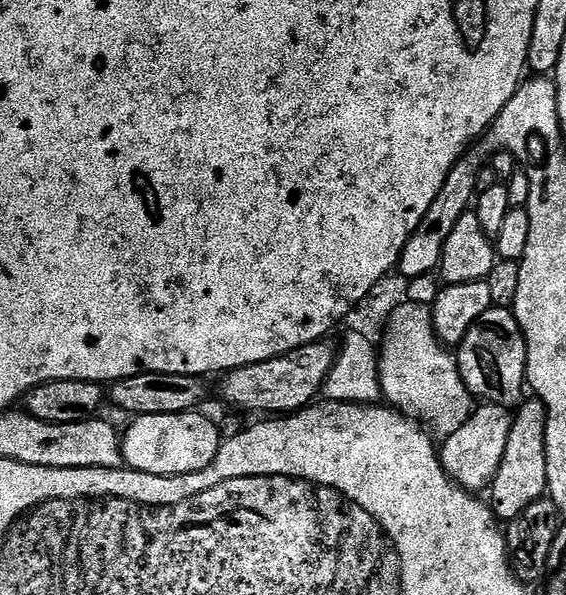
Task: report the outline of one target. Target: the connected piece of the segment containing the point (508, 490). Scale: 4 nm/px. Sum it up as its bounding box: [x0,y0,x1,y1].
[491,396,547,524]

